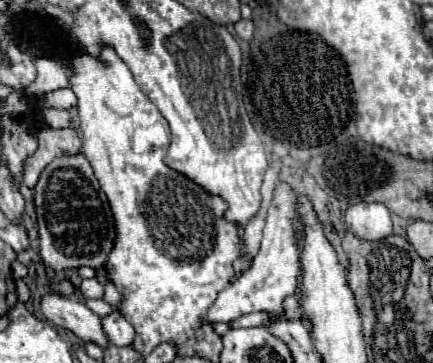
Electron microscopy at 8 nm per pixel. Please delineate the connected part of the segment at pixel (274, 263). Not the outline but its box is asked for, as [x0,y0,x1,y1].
[207,183,301,321]

